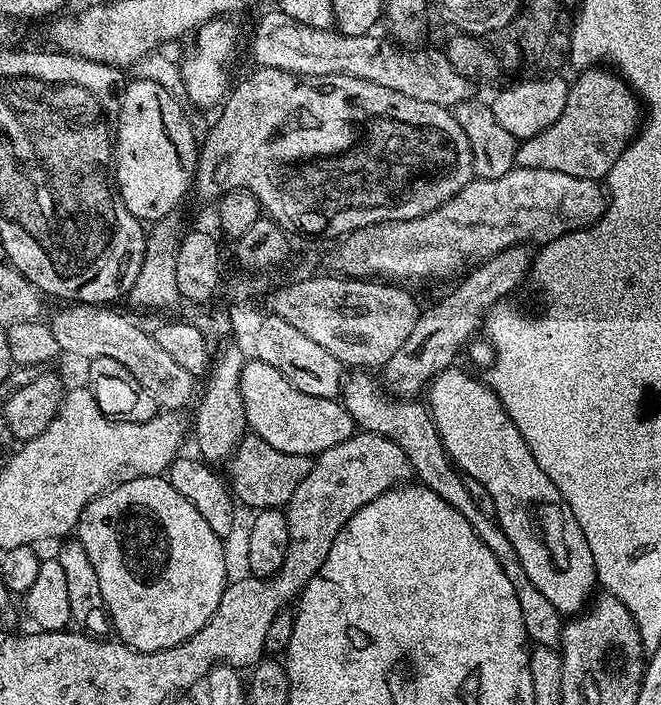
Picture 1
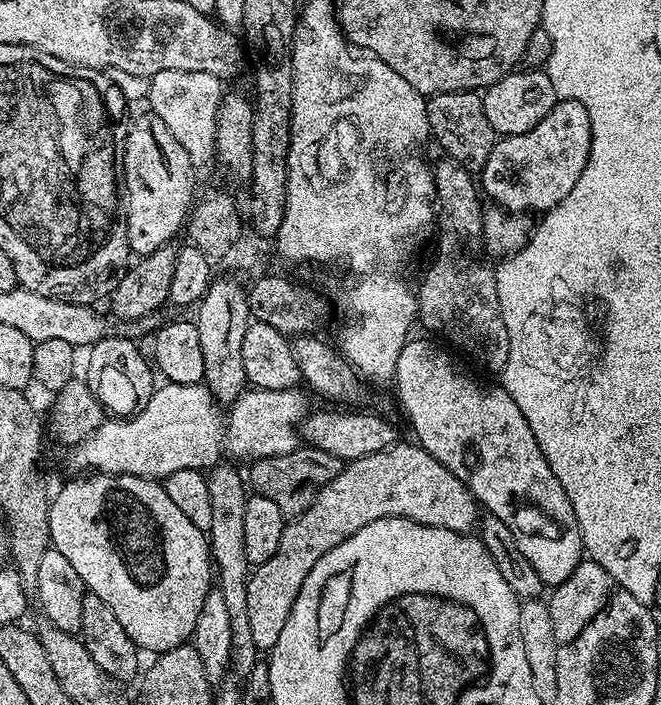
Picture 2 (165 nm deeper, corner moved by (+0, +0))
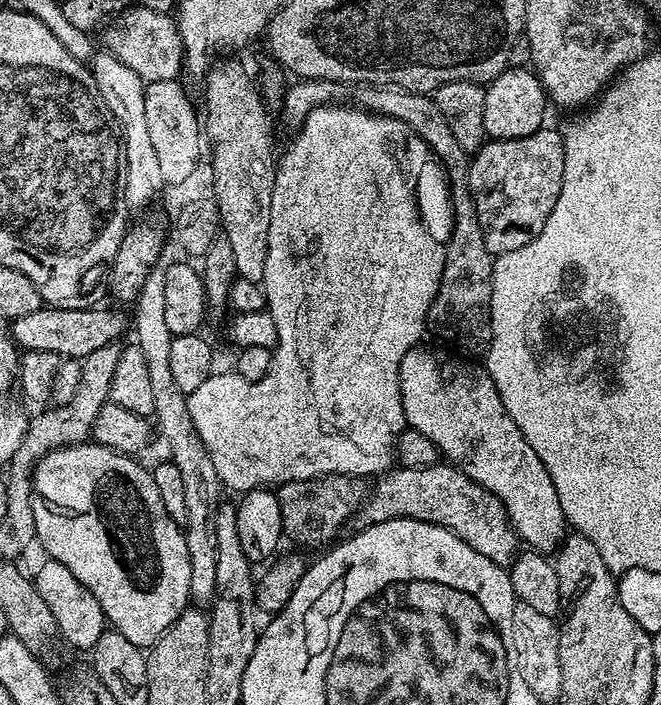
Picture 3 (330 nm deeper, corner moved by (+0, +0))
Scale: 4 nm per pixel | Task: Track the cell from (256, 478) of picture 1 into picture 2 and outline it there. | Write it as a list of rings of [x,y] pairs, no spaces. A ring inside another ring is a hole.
[[[298,446],[290,454],[278,454],[277,456],[267,456],[261,460],[251,461],[252,480],[250,476],[250,488],[255,495],[270,498],[270,502],[278,505],[278,510],[282,510],[285,518],[295,518],[301,516],[314,502],[314,498],[322,490],[322,486],[326,486],[334,478],[338,478],[338,474],[344,469],[345,461],[339,460],[334,454],[330,454],[326,450],[318,450],[311,446]]]

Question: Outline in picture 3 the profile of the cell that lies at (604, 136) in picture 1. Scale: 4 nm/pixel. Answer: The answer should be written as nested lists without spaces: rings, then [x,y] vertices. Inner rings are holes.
[[[545,126],[526,138],[513,140],[488,140],[471,157],[468,166],[470,194],[474,198],[476,217],[482,226],[482,234],[486,238],[486,250],[493,257],[506,254],[510,250],[519,250],[526,246],[546,226],[546,218],[554,210],[554,202],[558,202],[558,194],[562,190],[562,174],[564,173],[564,138],[559,131]]]

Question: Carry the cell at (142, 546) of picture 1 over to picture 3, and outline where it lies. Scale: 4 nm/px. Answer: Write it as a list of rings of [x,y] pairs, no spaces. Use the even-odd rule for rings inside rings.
[[[85,442],[83,444],[71,444],[69,448],[59,448],[53,452],[47,452],[41,456],[36,463],[36,468],[32,472],[32,490],[35,495],[32,498],[34,506],[34,526],[36,527],[36,538],[40,539],[43,546],[48,551],[51,559],[62,562],[94,598],[98,598],[98,606],[102,606],[105,621],[118,634],[126,637],[126,642],[134,642],[134,646],[142,649],[149,649],[153,644],[166,634],[166,630],[173,624],[179,616],[184,613],[185,608],[189,607],[192,595],[190,594],[190,550],[186,546],[186,538],[181,525],[166,514],[166,505],[162,503],[162,497],[158,495],[158,486],[154,486],[154,478],[151,471],[140,465],[139,459],[131,456],[124,456],[121,452],[115,452],[109,448],[104,448],[95,442]]]

